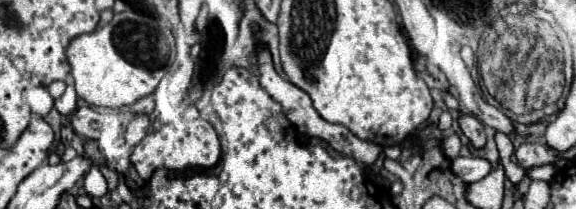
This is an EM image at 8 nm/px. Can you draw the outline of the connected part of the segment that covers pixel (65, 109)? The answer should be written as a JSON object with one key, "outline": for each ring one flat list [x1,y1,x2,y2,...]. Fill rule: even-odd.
{"outline":[[68,85,66,91,64,91,64,95,62,95,60,99,54,101,54,107,58,109,60,115,70,115,70,113,74,113,76,107,78,107,78,95,76,95,76,89,74,89,72,85]]}

